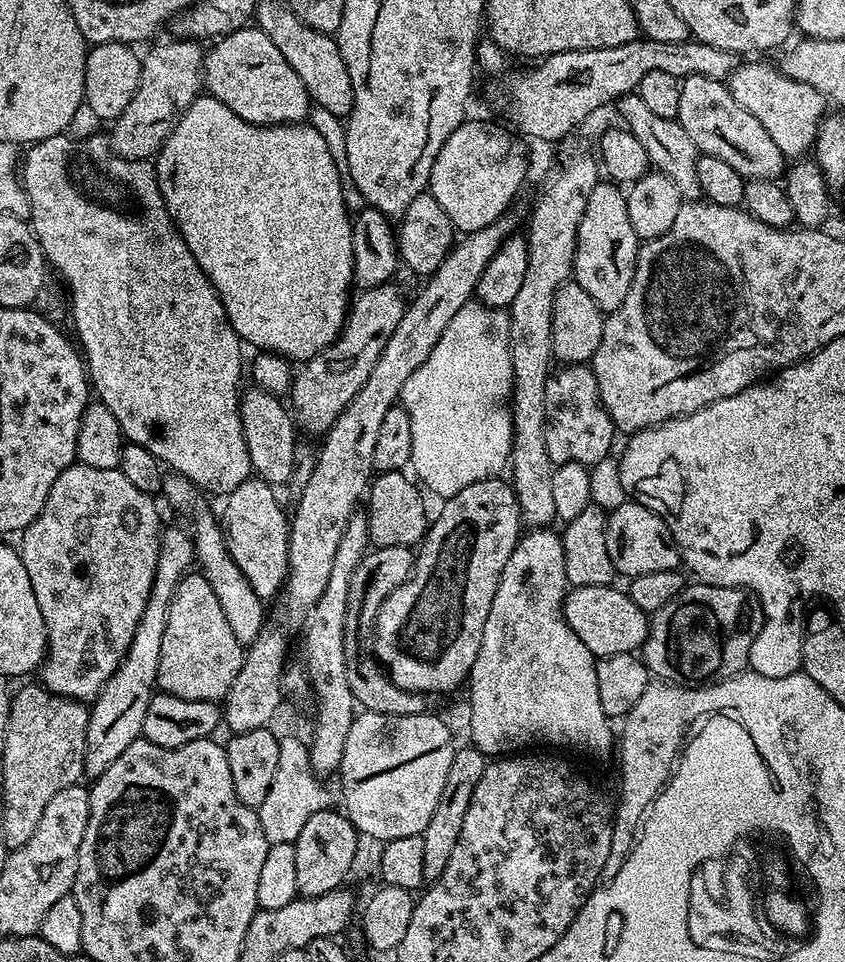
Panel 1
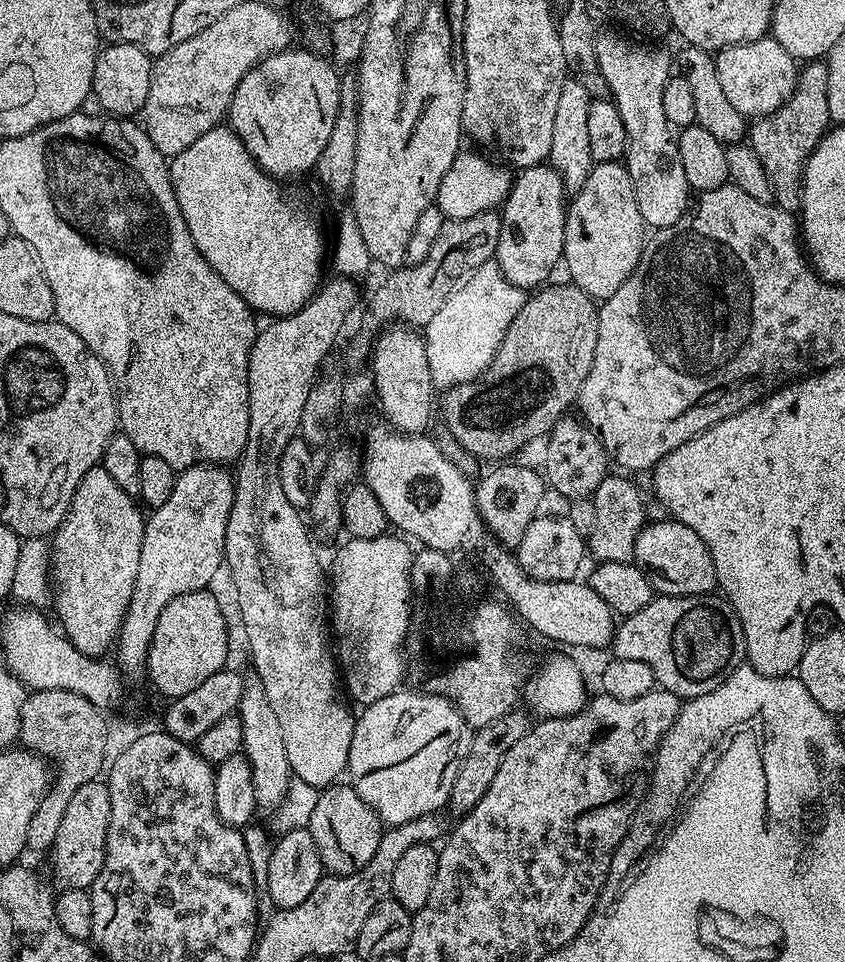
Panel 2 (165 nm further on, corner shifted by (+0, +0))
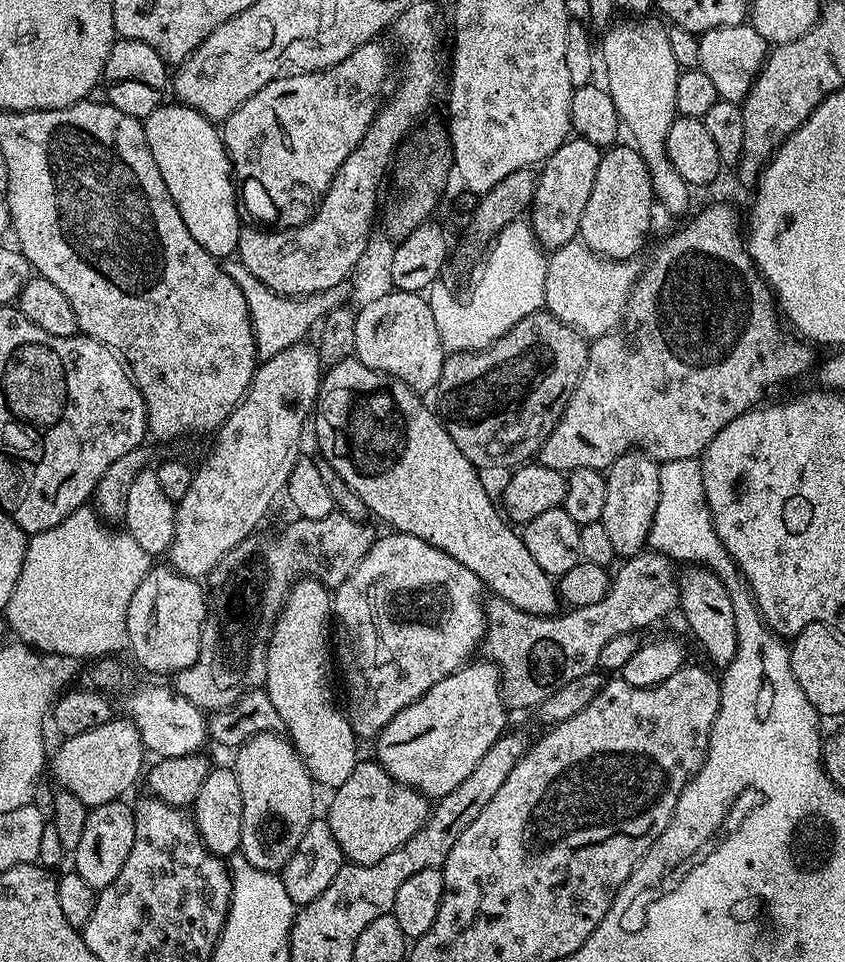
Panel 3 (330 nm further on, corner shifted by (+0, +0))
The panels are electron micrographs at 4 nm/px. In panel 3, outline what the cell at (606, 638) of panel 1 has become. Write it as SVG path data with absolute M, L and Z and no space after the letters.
M349 358L331 365L323 373L320 395L314 409L316 444L320 447L319 455L326 462L330 462L330 466L334 466L334 470L340 475L342 482L346 482L346 486L350 486L350 490L354 490L354 494L358 494L358 498L362 498L362 502L366 502L368 511L373 517L377 516L378 519L393 524L391 527L395 531L405 532L414 538L422 538L422 542L450 554L450 558L462 562L462 566L466 566L466 570L474 570L474 574L478 574L481 584L491 595L501 596L503 600L510 602L510 606L518 606L518 610L526 610L530 614L538 614L539 616L553 615L562 604L558 595L557 581L549 576L547 572L544 572L542 566L538 566L538 562L534 562L530 550L526 550L523 535L505 519L497 501L495 504L492 501L491 494L484 489L484 484L480 481L481 473L466 458L466 454L462 454L462 450L458 450L458 446L454 446L454 438L450 438L450 434L444 429L444 423L440 420L439 415L429 405L428 409L420 400L423 400L421 393L415 392L410 386L406 386L406 382L402 382L385 372L374 370L355 358Z

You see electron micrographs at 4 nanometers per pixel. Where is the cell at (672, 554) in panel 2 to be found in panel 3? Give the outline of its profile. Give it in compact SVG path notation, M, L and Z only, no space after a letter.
M692 566L688 573L679 577L680 602L679 611L684 611L684 620L690 631L696 635L705 654L708 655L709 665L717 664L720 670L727 668L738 650L738 630L736 629L736 601L729 585L708 571L703 566Z

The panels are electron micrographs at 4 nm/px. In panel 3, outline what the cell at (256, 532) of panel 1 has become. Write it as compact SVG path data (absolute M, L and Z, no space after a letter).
M301 578L288 589L284 608L272 627L272 637L268 639L266 654L266 678L263 691L268 693L278 718L282 718L287 737L299 754L306 770L317 785L325 784L328 790L334 790L350 778L358 762L356 744L358 737L350 726L347 715L336 705L332 697L332 680L328 675L334 672L334 615L332 612L333 593L318 580Z

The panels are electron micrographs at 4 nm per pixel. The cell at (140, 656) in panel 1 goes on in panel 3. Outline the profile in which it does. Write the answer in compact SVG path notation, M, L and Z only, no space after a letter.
M309 342L296 343L288 349L282 350L281 353L274 355L269 360L263 361L257 367L254 378L250 382L250 386L246 390L246 394L241 398L240 405L226 418L226 422L215 433L216 441L212 444L212 453L204 460L204 465L198 467L192 473L192 481L190 482L190 490L186 490L186 498L182 498L176 504L176 525L174 526L174 538L172 545L166 553L167 563L176 572L181 572L183 576L191 576L193 578L207 577L208 573L214 570L214 566L218 566L218 562L222 562L222 558L226 558L226 554L230 554L230 550L234 550L234 546L238 546L247 536L253 535L257 531L256 528L264 520L264 515L272 508L272 503L276 500L276 495L283 493L288 487L288 479L290 478L290 470L294 470L297 460L301 459L300 439L304 436L304 423L309 423L310 417L313 415L316 407L316 401L320 395L320 385L322 383L322 363L320 361L319 350L315 343Z

